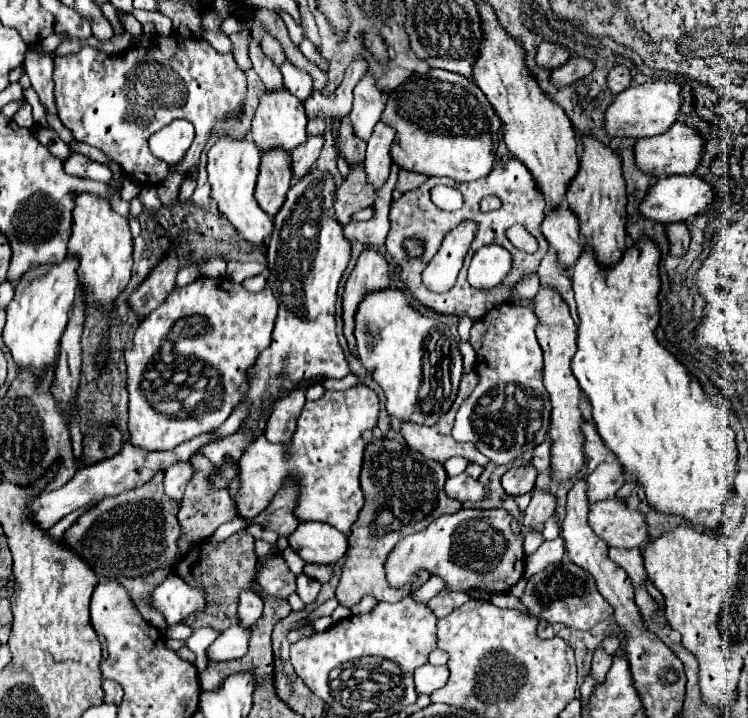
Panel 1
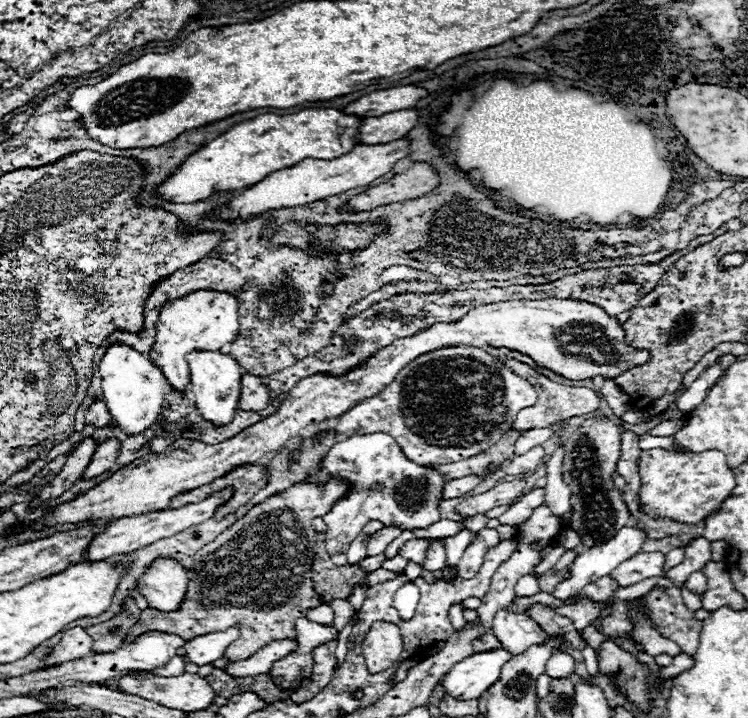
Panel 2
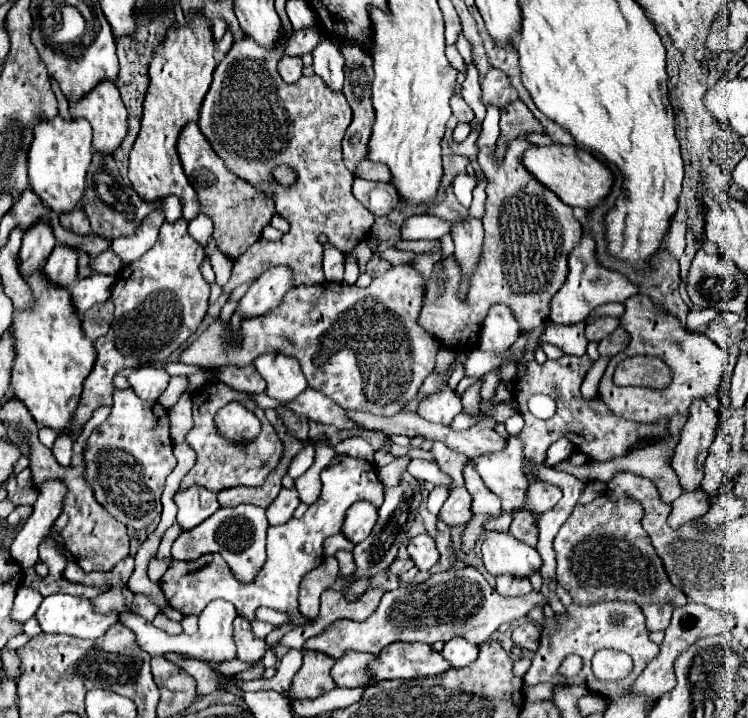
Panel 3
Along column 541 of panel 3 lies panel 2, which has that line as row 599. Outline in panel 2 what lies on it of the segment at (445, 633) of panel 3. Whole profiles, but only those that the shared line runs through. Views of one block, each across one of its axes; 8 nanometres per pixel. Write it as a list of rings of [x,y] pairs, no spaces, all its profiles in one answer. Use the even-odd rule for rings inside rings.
[[[604,576],[604,578],[596,580],[596,584],[588,584],[588,586],[582,590],[582,594],[586,594],[588,598],[592,598],[594,602],[604,602],[604,600],[608,600],[608,598],[614,594],[616,588],[618,588],[616,580]]]

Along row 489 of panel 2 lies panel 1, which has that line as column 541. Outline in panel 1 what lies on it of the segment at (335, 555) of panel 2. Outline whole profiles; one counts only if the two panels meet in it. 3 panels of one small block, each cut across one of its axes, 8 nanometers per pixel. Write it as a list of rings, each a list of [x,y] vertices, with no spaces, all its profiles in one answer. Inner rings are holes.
[[[500,304],[490,310],[484,318],[476,320],[470,330],[470,344],[476,350],[476,372],[478,372],[478,386],[474,392],[464,400],[456,414],[456,422],[452,428],[452,436],[460,438],[462,442],[474,442],[476,448],[488,456],[494,464],[510,464],[516,462],[518,456],[526,450],[534,450],[538,444],[544,442],[548,428],[550,428],[550,398],[546,388],[542,386],[542,350],[536,340],[536,314],[530,306],[522,304]],[[518,406],[526,412],[524,418],[516,420],[510,410]]]

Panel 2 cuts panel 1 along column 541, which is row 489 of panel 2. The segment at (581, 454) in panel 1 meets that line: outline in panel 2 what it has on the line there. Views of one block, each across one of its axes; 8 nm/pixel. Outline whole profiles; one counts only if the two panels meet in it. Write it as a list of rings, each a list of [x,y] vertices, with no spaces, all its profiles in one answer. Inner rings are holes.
[[[336,480],[324,486],[294,484],[290,490],[254,506],[216,540],[196,552],[194,566],[188,570],[188,590],[180,608],[174,612],[144,608],[140,620],[128,630],[124,644],[130,644],[148,630],[172,632],[188,642],[196,636],[238,626],[238,640],[234,640],[222,656],[228,662],[238,662],[256,654],[264,644],[294,640],[296,620],[326,602],[314,590],[312,582],[316,546],[312,520],[324,516],[328,508],[346,494],[346,488],[348,484]]]

